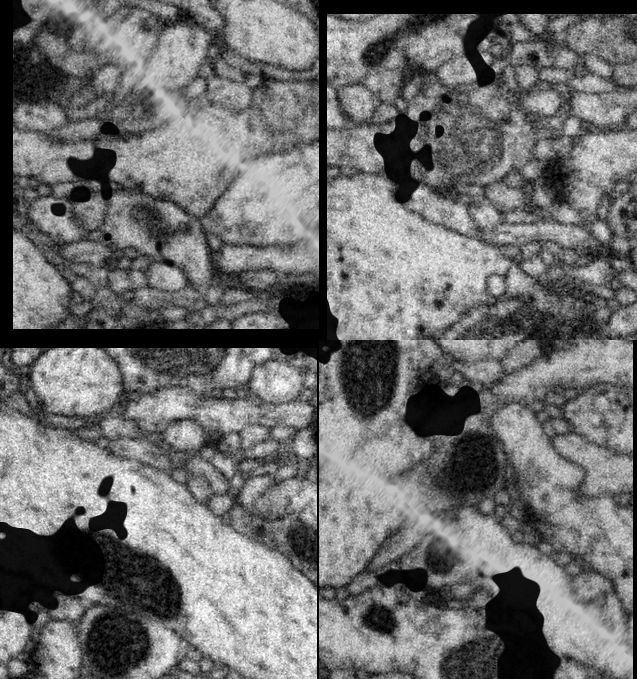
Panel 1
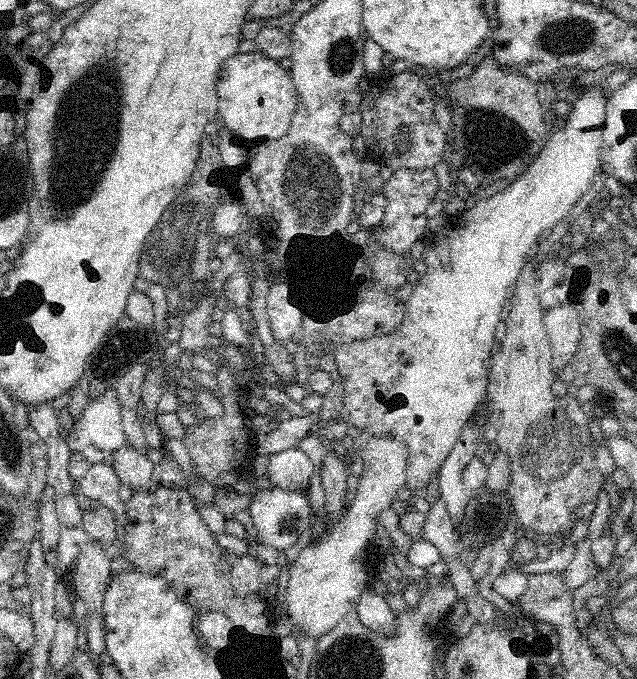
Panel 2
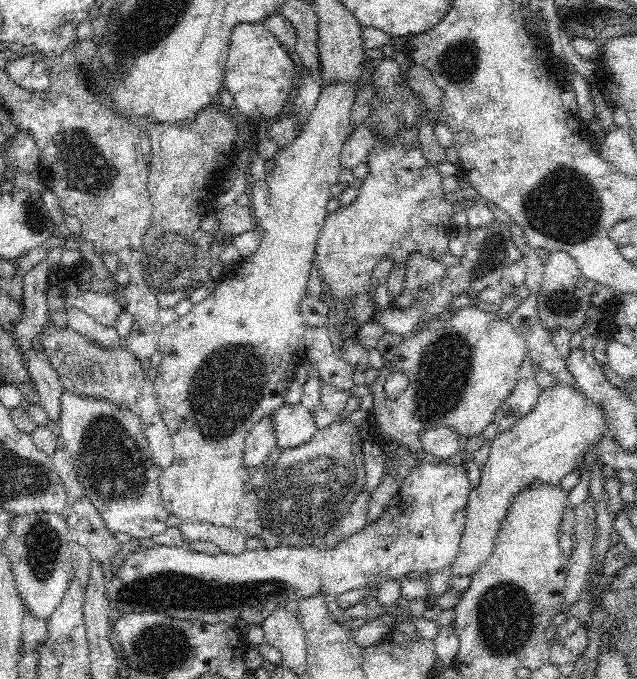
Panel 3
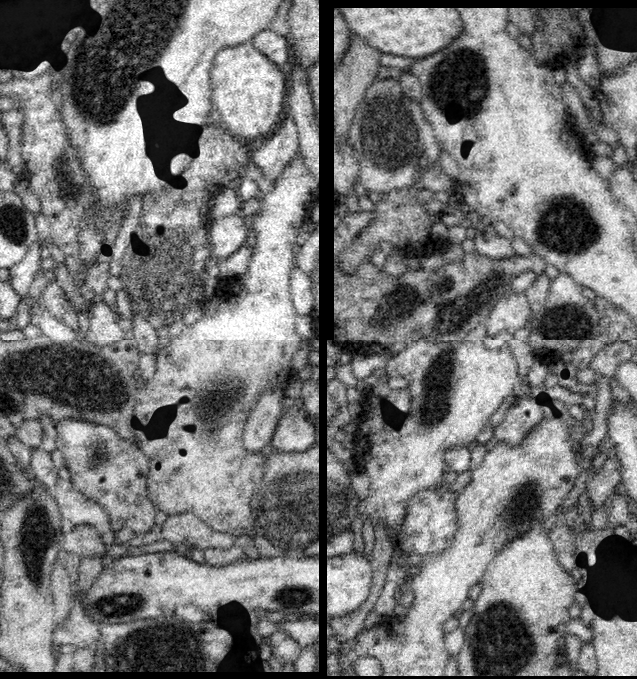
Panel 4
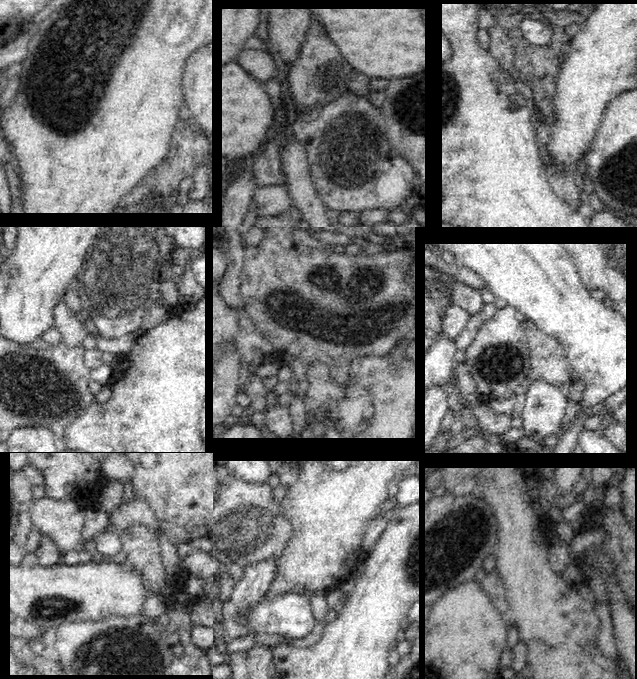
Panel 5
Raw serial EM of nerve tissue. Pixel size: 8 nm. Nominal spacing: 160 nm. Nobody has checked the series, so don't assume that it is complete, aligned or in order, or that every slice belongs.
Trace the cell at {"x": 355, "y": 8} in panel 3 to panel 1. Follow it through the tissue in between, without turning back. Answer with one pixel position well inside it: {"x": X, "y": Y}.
{"x": 328, "y": 526}

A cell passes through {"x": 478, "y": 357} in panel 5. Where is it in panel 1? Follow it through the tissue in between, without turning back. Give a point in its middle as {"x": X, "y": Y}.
{"x": 359, "y": 102}

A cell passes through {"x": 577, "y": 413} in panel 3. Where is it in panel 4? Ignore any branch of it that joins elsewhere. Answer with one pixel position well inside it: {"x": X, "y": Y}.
{"x": 517, "y": 486}

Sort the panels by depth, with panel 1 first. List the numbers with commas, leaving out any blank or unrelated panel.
1, 2, 5, 4, 3

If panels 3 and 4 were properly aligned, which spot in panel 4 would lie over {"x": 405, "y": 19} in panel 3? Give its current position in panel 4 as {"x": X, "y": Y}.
{"x": 404, "y": 38}

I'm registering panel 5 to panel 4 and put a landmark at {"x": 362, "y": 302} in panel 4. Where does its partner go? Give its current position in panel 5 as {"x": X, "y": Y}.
{"x": 299, "y": 291}

